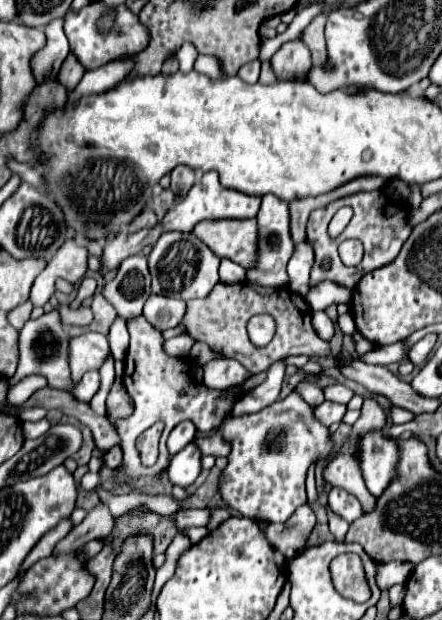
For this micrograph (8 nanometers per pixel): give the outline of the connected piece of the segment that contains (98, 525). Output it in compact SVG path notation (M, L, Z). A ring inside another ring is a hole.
M100 503L98 507L94 507L80 525L76 525L62 541L56 543L52 555L58 557L62 553L70 555L70 553L76 553L84 543L88 543L90 539L100 539L100 537L106 537L110 531L112 531L112 525L114 525L114 519L108 511L108 507L104 503Z

